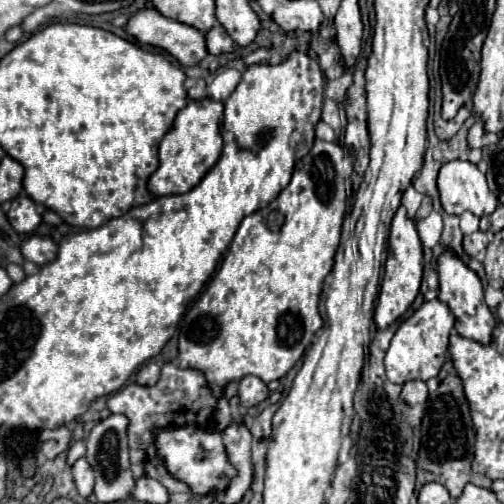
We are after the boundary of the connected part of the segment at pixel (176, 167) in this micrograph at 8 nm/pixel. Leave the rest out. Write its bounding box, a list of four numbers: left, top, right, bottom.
[149,97,223,197]

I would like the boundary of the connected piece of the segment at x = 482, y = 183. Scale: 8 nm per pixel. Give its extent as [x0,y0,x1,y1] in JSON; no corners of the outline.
[439,161,499,217]

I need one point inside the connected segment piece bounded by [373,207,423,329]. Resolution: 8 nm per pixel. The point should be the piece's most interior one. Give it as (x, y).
(404, 266)

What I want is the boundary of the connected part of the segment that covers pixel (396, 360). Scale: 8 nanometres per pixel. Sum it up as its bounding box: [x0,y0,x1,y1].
[385,299,455,383]

